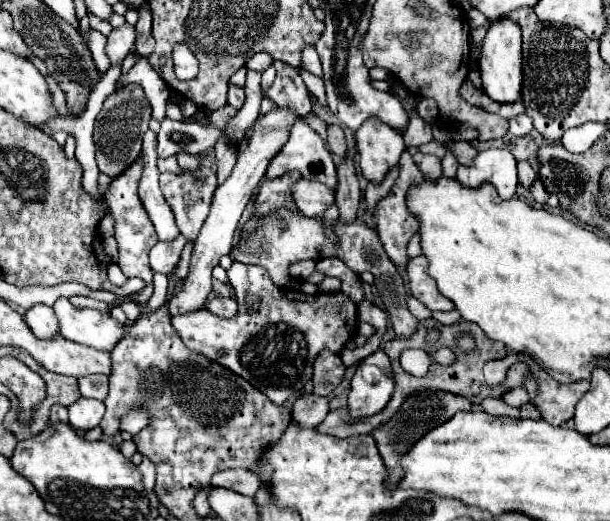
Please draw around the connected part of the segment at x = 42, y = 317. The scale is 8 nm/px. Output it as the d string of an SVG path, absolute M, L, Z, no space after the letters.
M35 305L33 309L29 309L25 313L25 321L39 339L53 339L59 335L57 315L47 305Z

